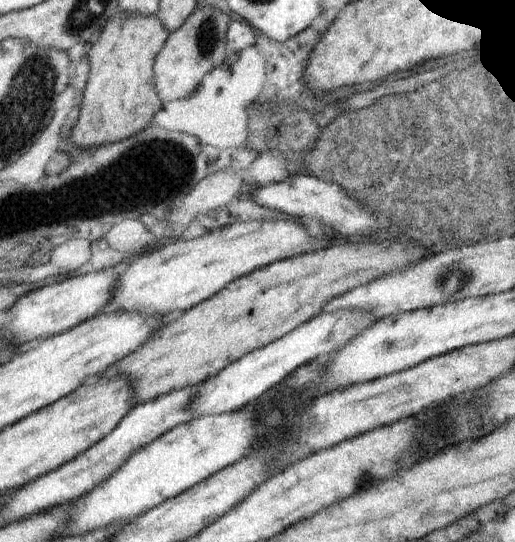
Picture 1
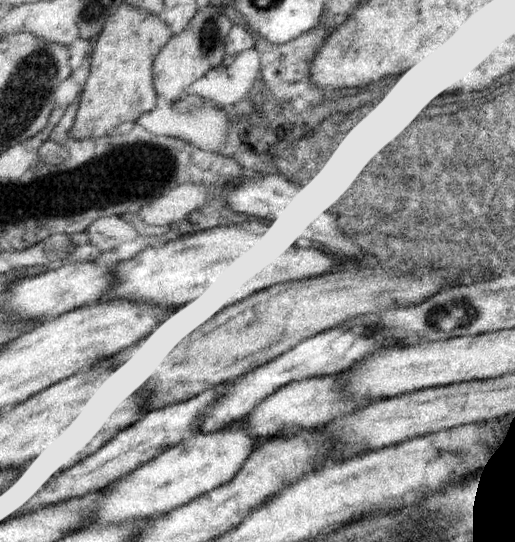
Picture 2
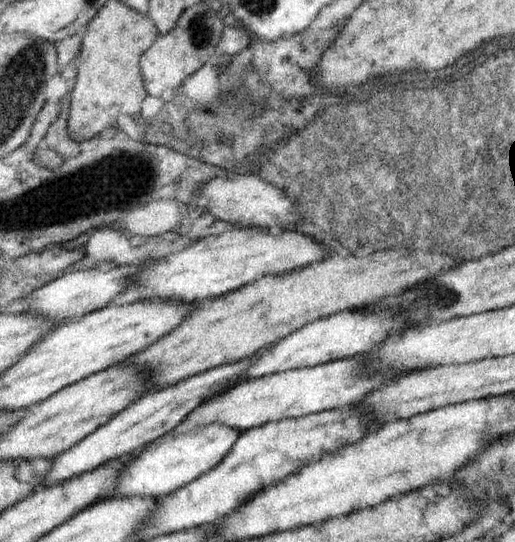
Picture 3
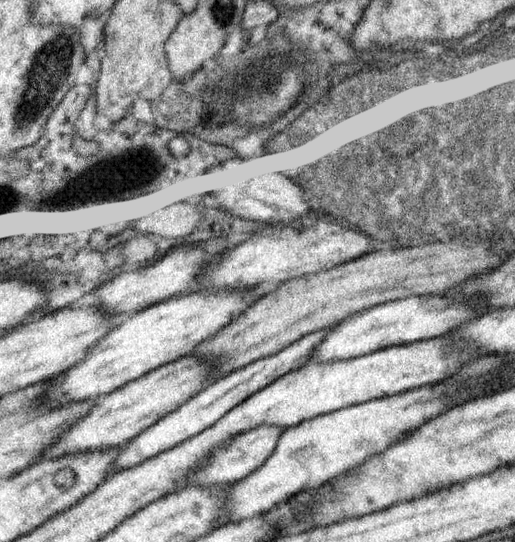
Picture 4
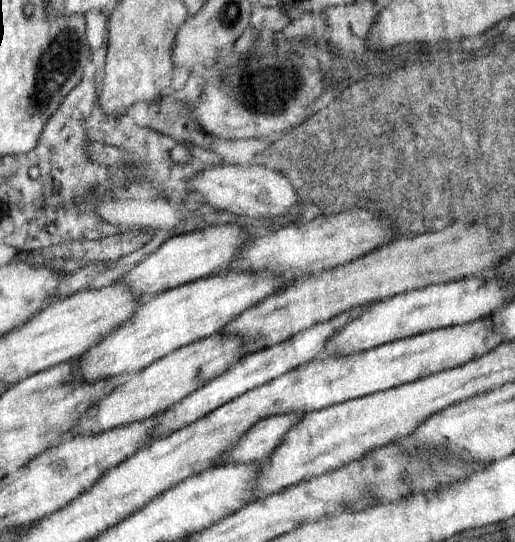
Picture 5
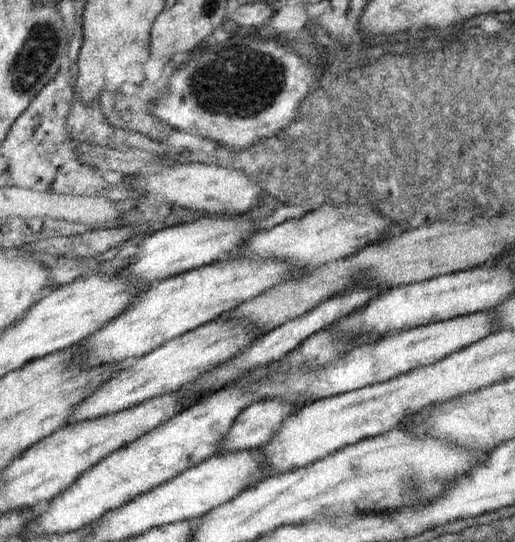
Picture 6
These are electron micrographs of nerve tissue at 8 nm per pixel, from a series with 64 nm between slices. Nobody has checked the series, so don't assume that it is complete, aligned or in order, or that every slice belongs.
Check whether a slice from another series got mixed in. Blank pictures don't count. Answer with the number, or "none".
none

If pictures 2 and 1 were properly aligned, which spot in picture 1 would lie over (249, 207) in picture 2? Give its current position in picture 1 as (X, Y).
(267, 202)

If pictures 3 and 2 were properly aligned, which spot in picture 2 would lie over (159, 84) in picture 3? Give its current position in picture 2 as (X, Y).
(175, 81)

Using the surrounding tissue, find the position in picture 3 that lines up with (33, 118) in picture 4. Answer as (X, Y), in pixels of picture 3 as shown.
(10, 126)

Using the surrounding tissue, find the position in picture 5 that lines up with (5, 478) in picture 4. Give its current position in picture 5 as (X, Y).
(3, 469)

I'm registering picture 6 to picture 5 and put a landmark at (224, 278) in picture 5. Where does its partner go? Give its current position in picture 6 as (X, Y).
(197, 275)

